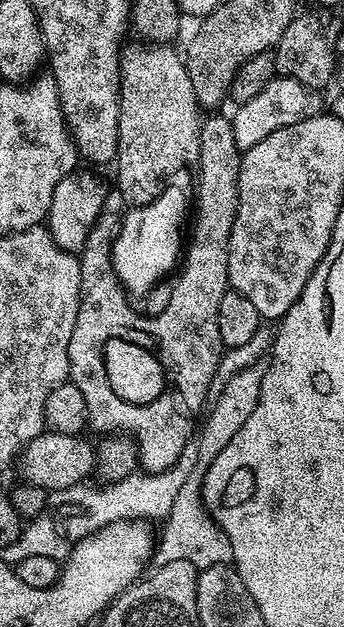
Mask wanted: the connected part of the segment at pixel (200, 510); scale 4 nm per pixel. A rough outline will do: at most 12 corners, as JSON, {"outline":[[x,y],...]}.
{"outline":[[201,477],[180,488],[152,555],[202,570],[233,563],[202,503]]}

